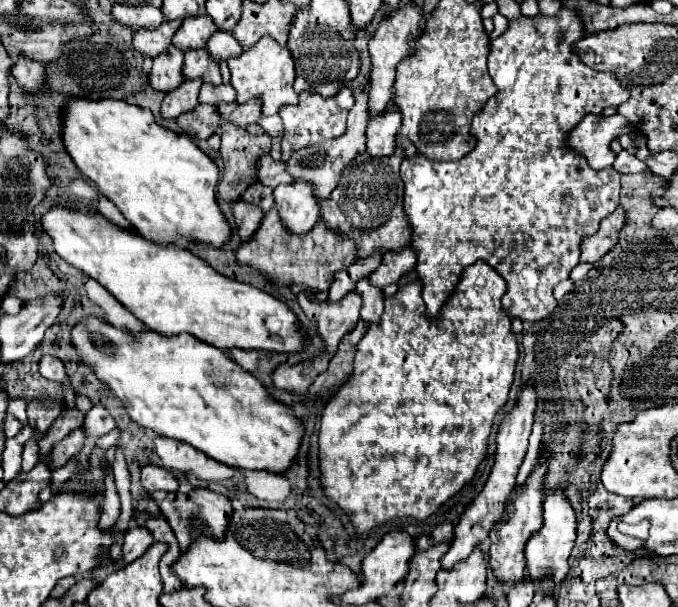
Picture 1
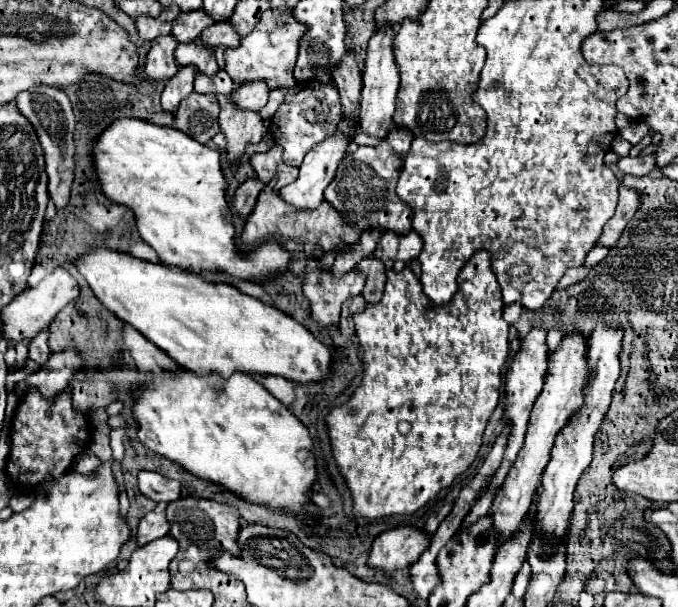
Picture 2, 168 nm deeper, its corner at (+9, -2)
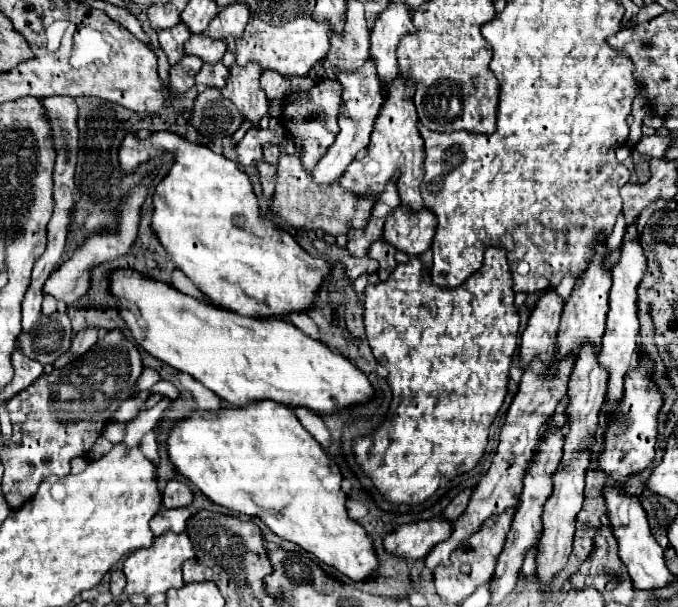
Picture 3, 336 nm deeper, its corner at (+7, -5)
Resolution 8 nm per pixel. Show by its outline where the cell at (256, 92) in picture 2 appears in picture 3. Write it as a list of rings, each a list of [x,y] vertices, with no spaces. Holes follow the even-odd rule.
[[[267,69],[261,75],[261,87],[265,89],[269,99],[283,99],[291,93],[291,81],[287,77],[283,77],[281,73],[271,71],[271,69]]]

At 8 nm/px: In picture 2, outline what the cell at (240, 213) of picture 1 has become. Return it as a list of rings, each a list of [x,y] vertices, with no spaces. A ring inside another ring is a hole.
[[[257,178],[243,182],[243,184],[235,190],[233,200],[231,200],[235,214],[241,216],[241,218],[247,218],[247,216],[251,214],[251,210],[255,208],[255,200],[257,200],[257,196],[259,196],[259,192],[261,192],[263,188],[265,188],[263,182],[259,182]]]

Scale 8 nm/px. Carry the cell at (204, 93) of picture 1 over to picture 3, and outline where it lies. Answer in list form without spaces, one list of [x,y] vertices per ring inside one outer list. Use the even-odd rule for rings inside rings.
[[[205,63],[201,67],[201,71],[197,73],[197,77],[195,77],[195,83],[197,83],[199,91],[203,91],[207,87],[223,89],[225,87],[225,81],[227,81],[227,75],[229,75],[229,69],[223,63],[215,63],[215,65]]]

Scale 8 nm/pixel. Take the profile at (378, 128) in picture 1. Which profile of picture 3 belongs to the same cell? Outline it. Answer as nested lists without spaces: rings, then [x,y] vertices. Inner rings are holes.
[[[389,3],[389,7],[377,15],[375,27],[371,31],[371,57],[377,65],[383,89],[399,75],[395,51],[399,39],[413,31],[411,13],[413,11],[403,3]]]

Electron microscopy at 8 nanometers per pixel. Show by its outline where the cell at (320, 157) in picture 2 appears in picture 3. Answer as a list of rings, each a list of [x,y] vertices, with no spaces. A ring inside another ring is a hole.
[[[367,59],[365,65],[355,69],[355,71],[339,71],[337,69],[335,77],[343,87],[343,103],[341,103],[341,113],[339,113],[341,131],[335,137],[335,143],[327,149],[327,153],[321,157],[321,161],[311,171],[313,179],[321,185],[331,183],[339,175],[343,175],[347,165],[355,159],[357,151],[361,151],[369,145],[369,137],[371,137],[371,131],[373,131],[375,117],[377,117],[377,113],[379,113],[379,109],[385,101],[385,95],[381,93],[381,83],[379,83],[379,77],[377,77],[377,69],[375,69],[371,59]]]

